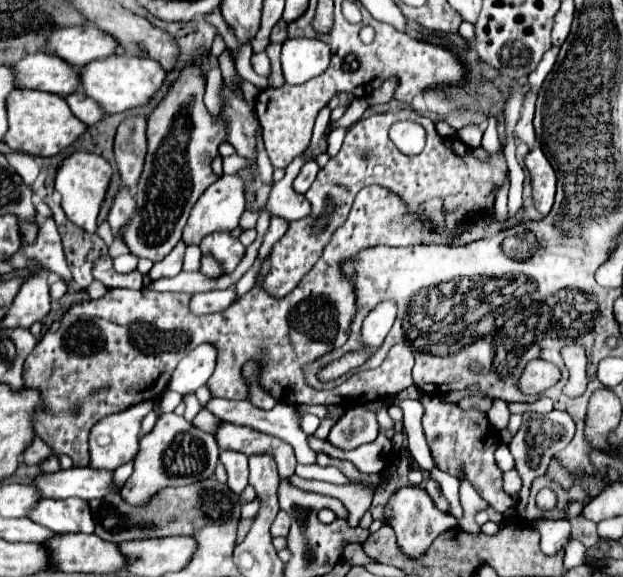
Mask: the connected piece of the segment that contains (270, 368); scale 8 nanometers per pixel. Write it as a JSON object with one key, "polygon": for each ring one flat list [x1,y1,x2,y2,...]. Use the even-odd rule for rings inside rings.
{"polygon":[[365,186,355,196,349,218,333,234,333,240,323,250,319,262,283,300,273,300,263,288,253,288,225,312,209,316,193,316,189,312,191,294,155,292,149,288,111,288,99,300,77,302,63,314,61,322,57,320,47,328,25,360,25,386,41,388,45,398,45,410,35,414,35,432,57,456,67,454,73,458,75,466,87,466,87,436,91,426,103,416,121,412,149,398,159,398,183,354,203,342,213,342,219,352,213,378,207,380,213,396,229,400,247,398,241,366,249,358,261,364,261,384,265,390,285,404,339,406,347,402,347,406,359,406,391,396,413,384,413,352,405,344,395,344,379,368,357,372,331,392,317,392,303,380,301,368,307,362,343,346,349,338,357,298,351,280,341,272,343,258,351,258,351,254,359,254,359,250,371,246,463,246,523,222,523,212,525,208,521,206,515,216,509,214,505,220,499,220,495,208,487,208,477,222,457,224,455,228,449,228,447,224,435,228,425,216,411,214,403,198,397,198,387,188]]}

